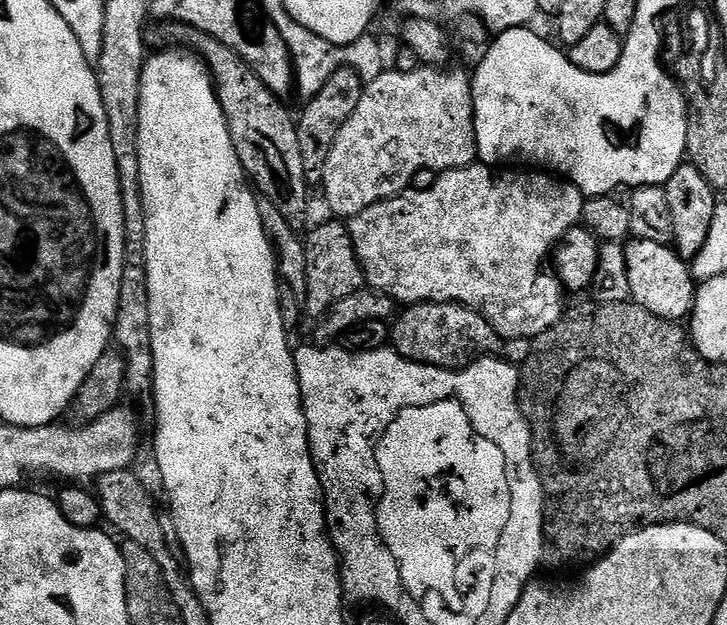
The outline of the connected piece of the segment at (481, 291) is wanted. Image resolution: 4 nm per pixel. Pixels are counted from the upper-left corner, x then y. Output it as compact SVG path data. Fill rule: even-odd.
M483 162L469 164L467 168L452 168L449 172L439 173L433 179L436 181L421 192L405 190L399 196L393 196L390 200L379 200L377 204L372 204L357 216L351 217L347 221L348 233L354 244L358 262L364 271L367 287L377 292L385 292L393 301L400 303L401 300L401 305L404 306L420 304L424 300L435 304L465 304L466 307L473 308L479 316L485 316L492 323L492 328L500 335L501 340L533 341L538 334L550 330L550 326L554 326L562 318L560 307L564 304L565 293L555 275L551 271L544 272L544 259L547 256L549 259L553 255L554 249L563 241L566 230L575 228L581 223L586 197L573 184L555 175L545 174L540 170L512 171L516 170L501 170Z

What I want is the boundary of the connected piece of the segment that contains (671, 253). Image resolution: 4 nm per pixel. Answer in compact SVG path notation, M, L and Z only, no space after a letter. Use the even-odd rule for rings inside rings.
M635 238L627 241L624 254L626 256L626 270L630 276L630 290L632 291L631 299L637 304L641 304L643 308L650 314L654 314L663 320L671 320L680 322L691 313L692 303L696 301L697 281L692 275L692 269L689 261L684 260L676 249L658 242L646 242Z

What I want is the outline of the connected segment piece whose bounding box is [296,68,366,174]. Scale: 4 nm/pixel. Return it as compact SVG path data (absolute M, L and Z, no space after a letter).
M339 68L314 94L314 98L303 105L304 109L298 112L296 129L298 130L298 150L302 152L302 166L305 173L316 174L323 173L326 166L326 158L330 158L330 150L334 150L334 141L338 138L338 130L354 114L354 106L362 98L365 81L360 79L360 75L352 68Z

